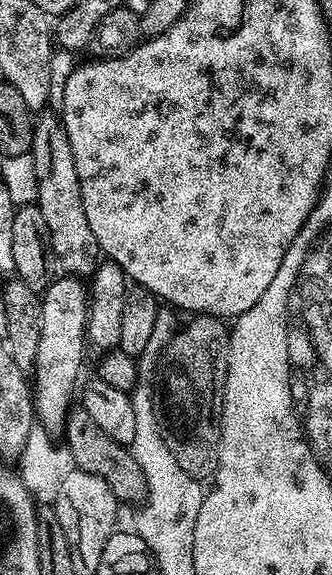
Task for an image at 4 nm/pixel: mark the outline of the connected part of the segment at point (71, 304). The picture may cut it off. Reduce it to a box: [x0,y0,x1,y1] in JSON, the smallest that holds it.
[31,275,87,431]

